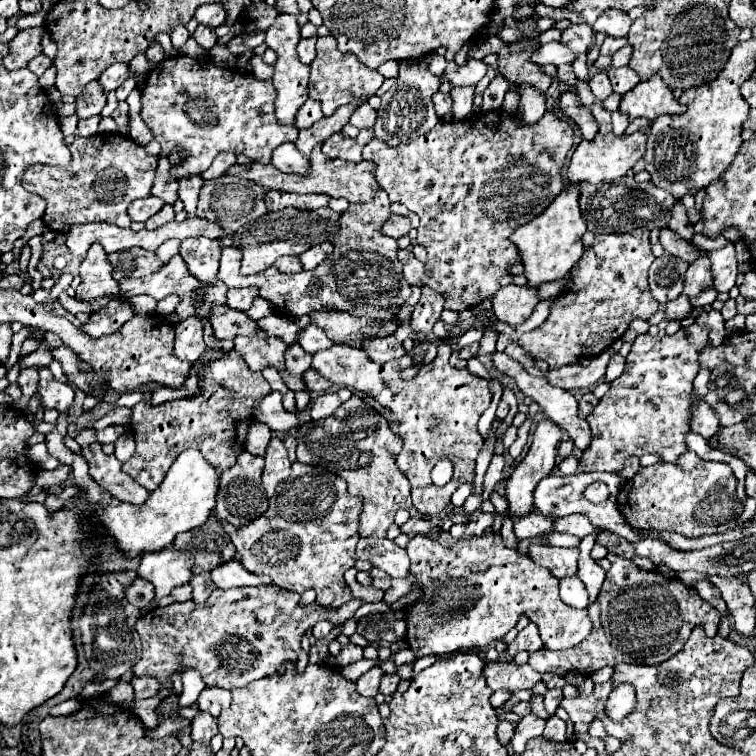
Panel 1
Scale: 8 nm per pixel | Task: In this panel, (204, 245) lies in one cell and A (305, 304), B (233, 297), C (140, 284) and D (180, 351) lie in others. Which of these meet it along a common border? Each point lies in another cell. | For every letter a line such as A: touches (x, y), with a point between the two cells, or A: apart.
A: touches (218, 263)
B: apart
C: touches (194, 275)
D: apart

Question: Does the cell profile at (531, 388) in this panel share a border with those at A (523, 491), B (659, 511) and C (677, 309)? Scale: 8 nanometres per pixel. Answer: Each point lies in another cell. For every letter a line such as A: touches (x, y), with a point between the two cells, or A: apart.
A: touches (558, 425)
B: apart
C: apart

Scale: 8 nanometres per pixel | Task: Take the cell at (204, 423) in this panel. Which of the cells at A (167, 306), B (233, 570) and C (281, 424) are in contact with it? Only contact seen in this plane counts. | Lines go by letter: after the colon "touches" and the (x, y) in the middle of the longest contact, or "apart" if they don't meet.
A: apart
B: apart
C: touches (256, 402)

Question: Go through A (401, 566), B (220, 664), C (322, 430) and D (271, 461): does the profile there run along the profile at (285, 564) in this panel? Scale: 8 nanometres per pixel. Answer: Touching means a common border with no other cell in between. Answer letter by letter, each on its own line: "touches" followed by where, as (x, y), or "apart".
A: touches (355, 548)
B: touches (334, 608)
C: touches (345, 486)
D: touches (280, 482)

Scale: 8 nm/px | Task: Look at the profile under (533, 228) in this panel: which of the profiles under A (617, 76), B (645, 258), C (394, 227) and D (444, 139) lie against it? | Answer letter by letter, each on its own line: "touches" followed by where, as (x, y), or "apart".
A: apart
B: touches (581, 255)
C: apart
D: touches (529, 221)

